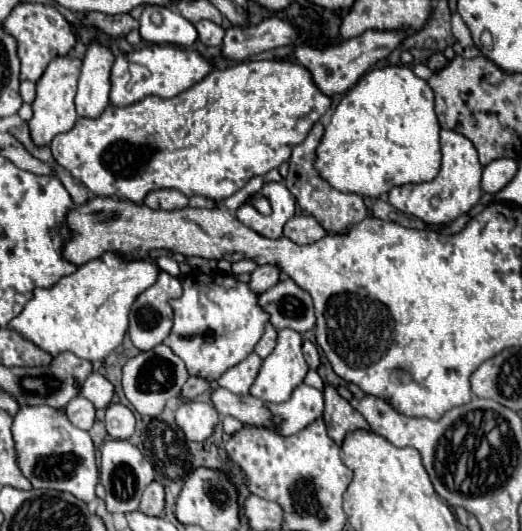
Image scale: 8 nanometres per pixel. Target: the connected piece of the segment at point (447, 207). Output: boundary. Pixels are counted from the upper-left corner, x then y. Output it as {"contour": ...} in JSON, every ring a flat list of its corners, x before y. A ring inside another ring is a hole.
{"contour":[[442,129,440,145,442,145,442,167,440,167,440,173,436,175,436,179,432,179,428,183,420,183,420,185,394,187,388,193,388,197,390,197,390,203,398,211,414,215,420,221,426,221,426,225,446,227,460,215,468,213,480,201,482,165,478,163,478,153,476,153,474,145,456,131]]}

